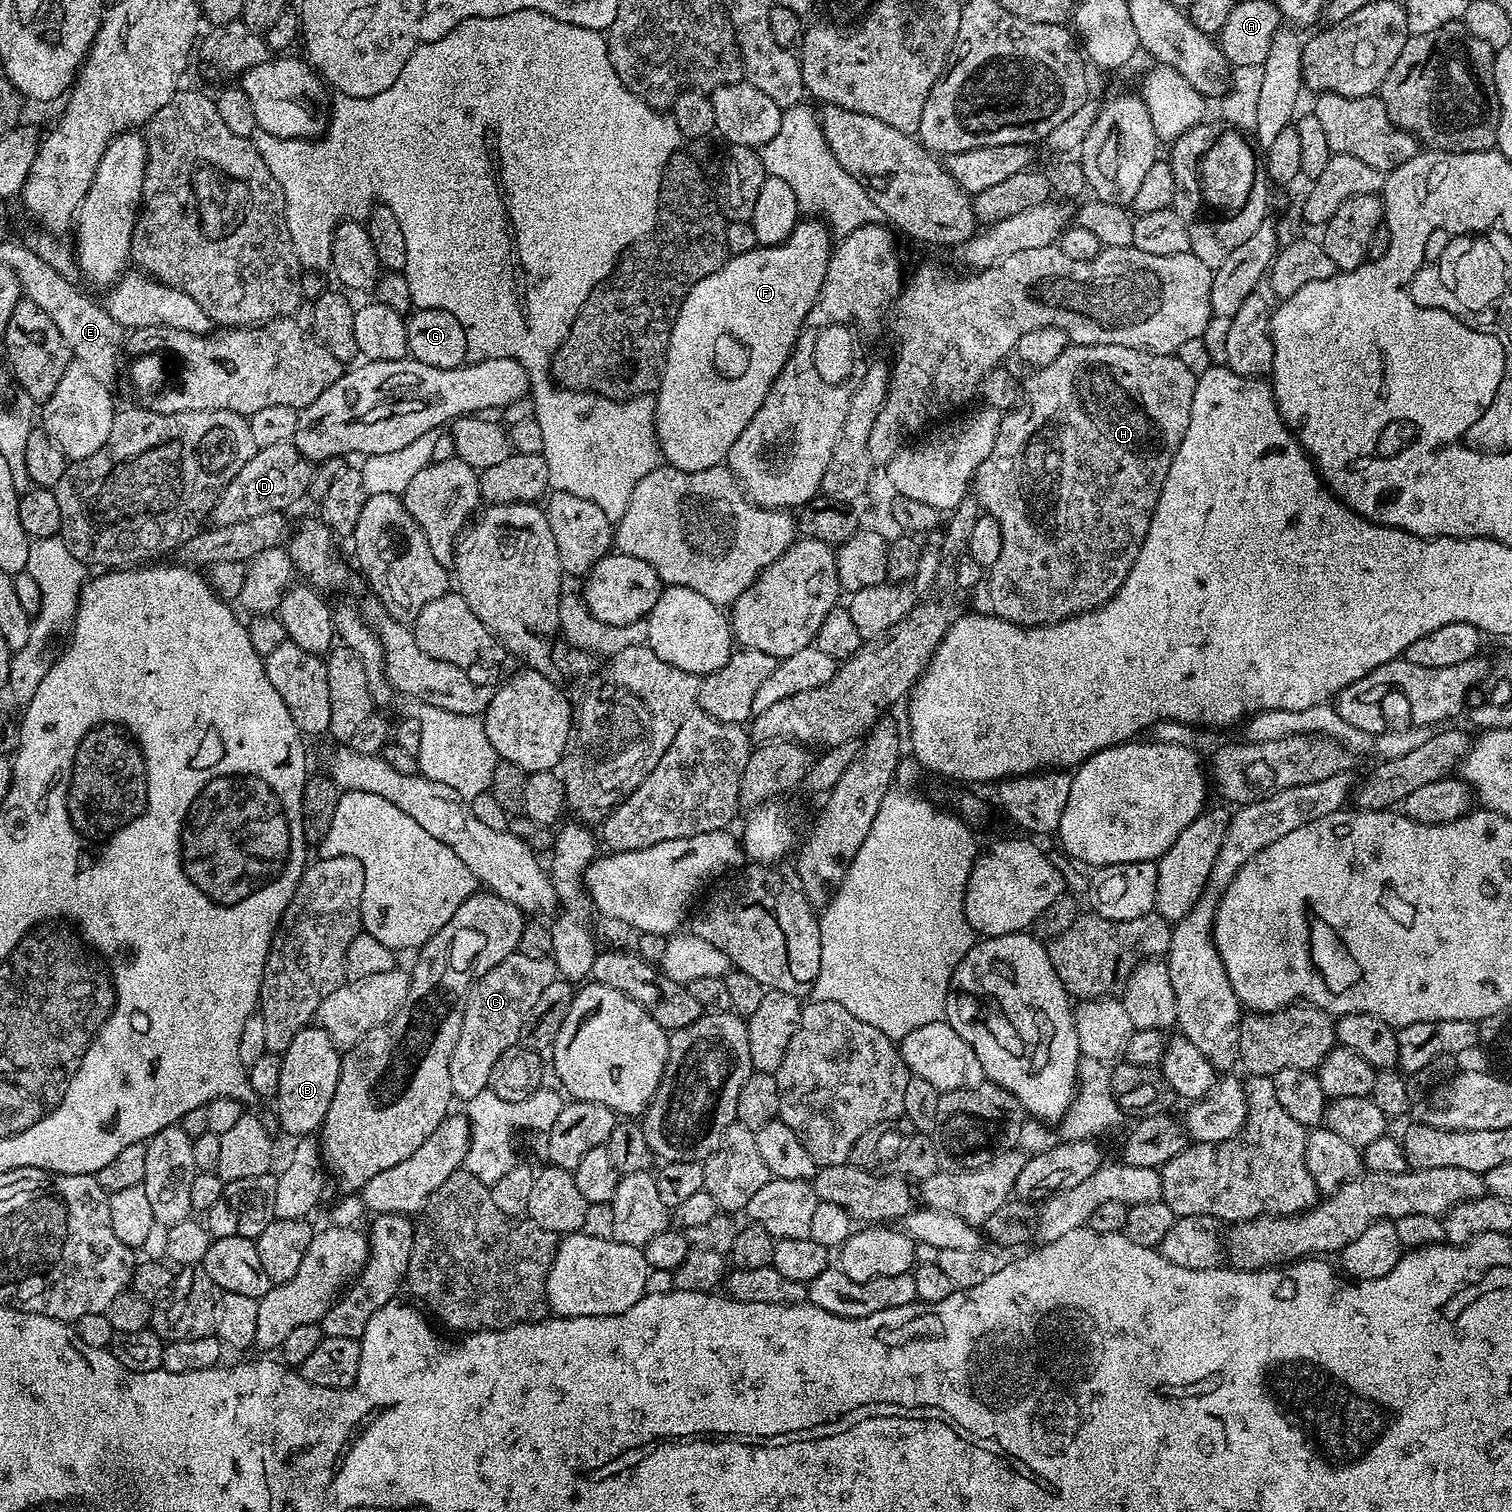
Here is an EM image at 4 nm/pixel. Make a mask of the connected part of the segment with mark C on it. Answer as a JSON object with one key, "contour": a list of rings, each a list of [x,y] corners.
{"contour":[[[515,951],[502,958],[494,970],[471,988],[464,1003],[462,1030],[458,1030],[458,1042],[454,1042],[454,1054],[450,1054],[450,1086],[457,1101],[467,1102],[486,1091],[494,1062],[506,1050],[520,1044],[534,1002],[542,998],[542,990],[557,978],[551,956],[526,958],[526,954]]]}

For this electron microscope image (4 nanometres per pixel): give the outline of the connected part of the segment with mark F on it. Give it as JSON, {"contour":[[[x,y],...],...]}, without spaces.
{"contour":[[[804,218],[796,225],[790,238],[783,244],[775,244],[769,248],[757,246],[746,254],[729,255],[721,268],[714,270],[714,274],[702,278],[690,290],[690,294],[686,294],[678,318],[672,327],[668,353],[664,355],[664,371],[660,374],[660,387],[654,393],[656,397],[656,440],[660,444],[660,454],[665,465],[693,472],[694,470],[713,468],[727,461],[730,446],[734,446],[734,442],[738,442],[738,434],[742,434],[742,430],[746,430],[746,426],[750,426],[750,418],[754,418],[754,414],[758,414],[758,406],[762,406],[766,394],[770,394],[770,386],[774,386],[782,366],[786,366],[786,362],[794,350],[796,339],[805,329],[806,318],[822,290],[822,282],[826,278],[826,266],[832,257],[833,247],[834,240],[829,233],[827,224],[819,218]]]}

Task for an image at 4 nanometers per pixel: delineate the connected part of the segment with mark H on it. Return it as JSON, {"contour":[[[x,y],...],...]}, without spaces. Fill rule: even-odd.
{"contour":[[[1072,344],[1062,354],[1058,354],[1050,366],[1035,369],[1031,373],[1032,377],[1023,381],[1022,403],[1001,419],[998,438],[994,438],[994,450],[990,450],[990,458],[978,466],[974,481],[974,495],[981,509],[993,516],[998,526],[1002,526],[1002,554],[998,554],[998,562],[994,562],[994,566],[986,572],[988,600],[992,603],[991,611],[995,615],[1021,624],[1024,628],[1057,624],[1100,608],[1120,589],[1122,582],[1126,582],[1138,558],[1138,550],[1142,550],[1142,542],[1146,542],[1162,486],[1170,474],[1170,462],[1174,462],[1174,454],[1178,454],[1178,446],[1182,446],[1182,438],[1186,438],[1186,426],[1190,426],[1190,406],[1194,406],[1197,373],[1191,372],[1187,362],[1180,358],[1176,354],[1163,356],[1130,346]]]}

